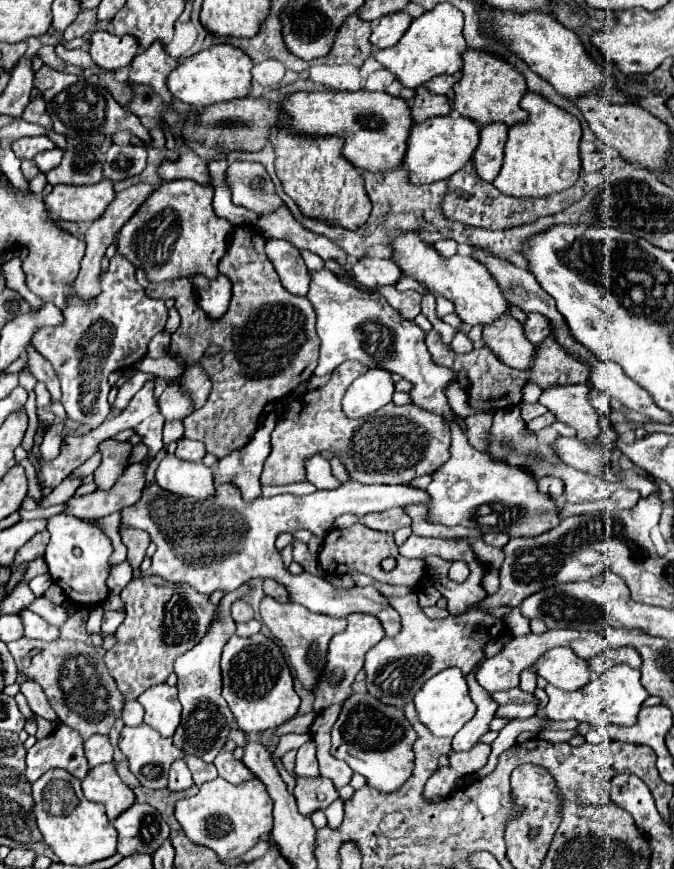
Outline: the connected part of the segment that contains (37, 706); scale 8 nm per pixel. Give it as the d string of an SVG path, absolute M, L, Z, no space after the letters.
M29 681L29 683L23 683L21 685L21 693L27 697L29 701L29 707L31 711L37 715L37 717L43 717L47 721L55 721L57 719L57 713L51 709L43 689L35 683L35 681Z

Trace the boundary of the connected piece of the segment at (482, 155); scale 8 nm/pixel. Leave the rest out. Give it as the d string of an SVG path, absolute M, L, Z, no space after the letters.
M485 125L479 133L481 141L473 153L473 167L479 179L493 183L503 165L503 147L507 141L507 125Z

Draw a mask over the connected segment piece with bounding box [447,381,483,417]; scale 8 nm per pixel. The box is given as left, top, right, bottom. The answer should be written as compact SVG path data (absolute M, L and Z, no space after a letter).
M457 381L453 383L453 387L449 385L449 393L447 393L447 397L449 397L449 405L451 405L451 407L455 409L455 413L461 415L461 417L475 415L475 413L483 413L483 411L477 411L477 409L473 409L473 407L467 405L467 401L463 399L463 389L459 387Z

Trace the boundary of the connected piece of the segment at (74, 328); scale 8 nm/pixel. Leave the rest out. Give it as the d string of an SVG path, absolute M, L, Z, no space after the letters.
M115 255L109 269L101 273L99 297L81 301L73 289L71 293L73 297L67 299L67 309L63 309L65 323L61 327L37 329L31 345L57 371L63 389L61 403L67 417L95 429L111 413L107 401L111 389L107 383L109 373L135 367L147 355L147 343L161 333L167 323L167 307L163 301L145 295L143 287L135 281L135 267L121 255Z

